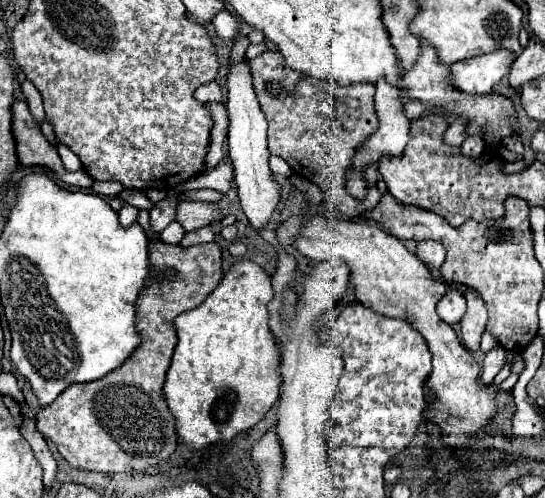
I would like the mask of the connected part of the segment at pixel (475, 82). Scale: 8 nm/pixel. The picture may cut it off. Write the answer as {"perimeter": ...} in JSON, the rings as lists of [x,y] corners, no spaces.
{"perimeter":[[[505,48],[455,62],[451,64],[453,86],[469,94],[489,92],[503,76],[509,74],[513,62],[515,54]]]}

